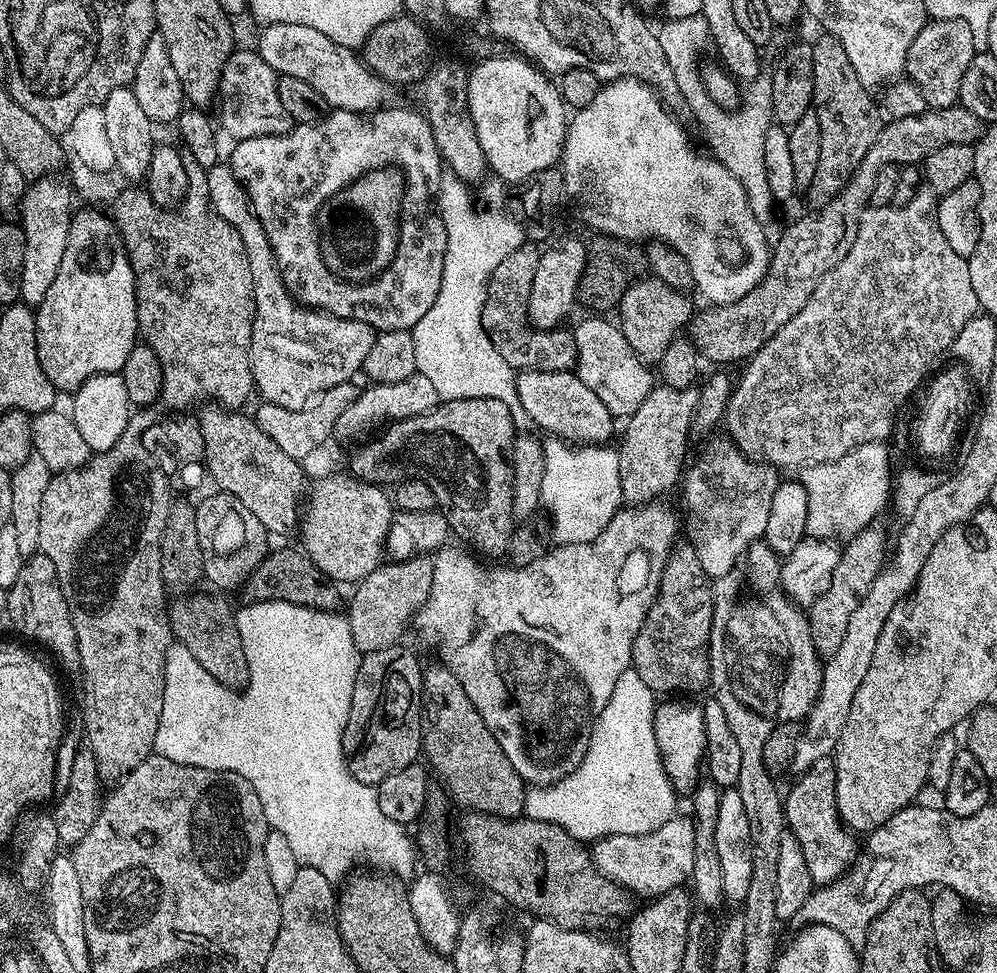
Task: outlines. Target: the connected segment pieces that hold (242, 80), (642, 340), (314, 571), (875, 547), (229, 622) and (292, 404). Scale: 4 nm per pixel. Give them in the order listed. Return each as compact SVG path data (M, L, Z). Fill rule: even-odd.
M241 50L233 51L232 57L226 62L226 66L222 70L220 75L220 87L218 89L218 105L220 104L220 120L218 116L218 124L228 136L232 136L233 141L245 140L246 138L258 138L259 136L282 136L291 133L294 122L290 118L290 114L286 114L286 106L282 106L282 98L278 96L278 74L270 66L266 66L266 62L260 56L260 53L255 50L249 50L249 52L240 52Z
M641 278L628 287L626 294L622 294L618 305L618 327L626 342L630 342L630 350L634 350L634 354L638 354L638 358L645 364L659 365L662 354L666 354L666 346L670 346L673 338L683 333L693 319L694 311L688 299L685 293L655 278Z
M292 548L269 551L263 562L248 575L242 585L245 596L243 599L253 604L281 600L323 612L334 612L341 607L339 590L341 591L333 581L322 574L322 570L318 570L318 566L314 566L314 562L309 560L303 551L295 552Z
M875 522L867 525L840 548L838 566L834 566L834 574L826 594L822 594L822 598L818 598L818 602L814 602L807 609L810 638L814 642L814 650L821 658L832 656L839 649L848 629L850 617L853 616L854 610L858 610L862 598L866 598L874 578L884 569L886 553L890 548L890 538L888 542L888 532L881 524Z
M186 594L171 601L169 620L175 641L186 646L198 664L216 681L232 691L247 687L249 663L241 644L240 628L236 626L235 611L226 602L211 600L208 596Z
M217 162L208 169L208 185L212 209L226 218L226 222L230 222L234 230L238 230L238 238L242 238L242 246L246 246L246 258L250 258L250 278L254 282L254 326L248 357L252 363L252 382L259 399L263 403L282 406L286 410L298 410L330 386L349 383L355 377L352 375L363 369L366 354L370 354L370 346L374 346L376 341L377 329L371 328L366 322L354 322L331 316L328 312L305 308L290 295L280 277L276 259L270 250L270 242L262 230L262 222L258 222L258 218L252 213L252 203L248 201L246 190L238 182L238 178L234 178L231 163Z

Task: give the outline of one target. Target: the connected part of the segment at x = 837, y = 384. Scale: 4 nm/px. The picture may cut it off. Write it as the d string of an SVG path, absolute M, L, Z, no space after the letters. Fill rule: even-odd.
M924 182L914 194L914 198L906 202L906 206L865 207L860 213L854 246L850 246L846 258L842 258L842 262L838 262L838 266L834 266L834 270L830 270L830 274L826 274L826 278L818 282L814 294L810 294L810 302L806 302L806 306L802 306L802 310L798 310L798 314L794 314L794 318L790 318L790 322L786 322L786 326L782 326L782 330L778 330L778 334L774 334L774 338L763 344L760 351L743 365L744 373L741 374L740 380L738 376L735 381L728 403L726 425L728 424L729 432L727 435L747 459L771 464L777 470L801 470L822 463L832 463L864 443L888 440L887 436L896 424L896 415L899 414L900 407L915 397L916 389L920 387L924 377L951 349L954 338L958 338L958 330L962 330L962 326L966 326L966 322L970 322L970 318L974 318L980 308L978 298L974 294L974 285L970 283L967 259L954 254L954 250L950 250L949 244L946 243L946 238L942 238L942 230L938 230L937 199L935 190Z

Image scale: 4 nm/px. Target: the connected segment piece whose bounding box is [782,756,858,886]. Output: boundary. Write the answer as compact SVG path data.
M832 756L818 758L814 766L799 773L795 779L796 785L782 796L784 823L798 846L802 846L802 858L806 858L813 885L823 886L851 868L858 855L857 837L840 822L836 809L836 762Z

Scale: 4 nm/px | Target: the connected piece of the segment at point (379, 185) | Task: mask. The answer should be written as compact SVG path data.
M395 167L367 172L326 201L318 217L320 249L326 266L339 280L375 280L392 265L400 241L404 181Z

